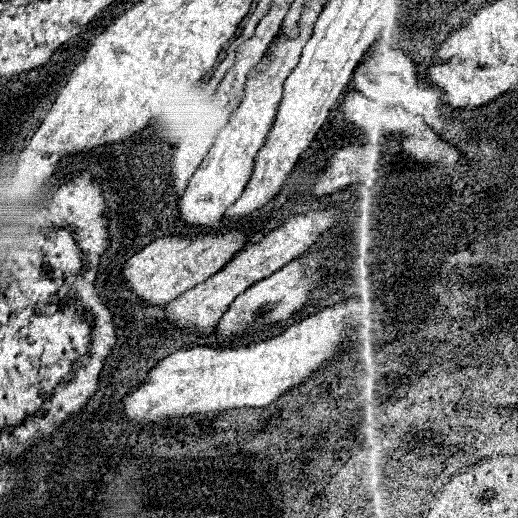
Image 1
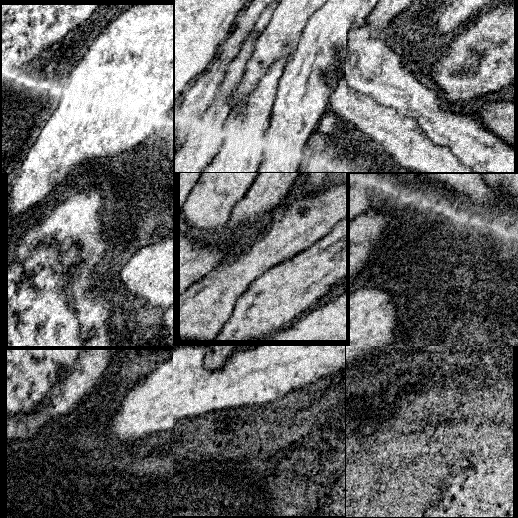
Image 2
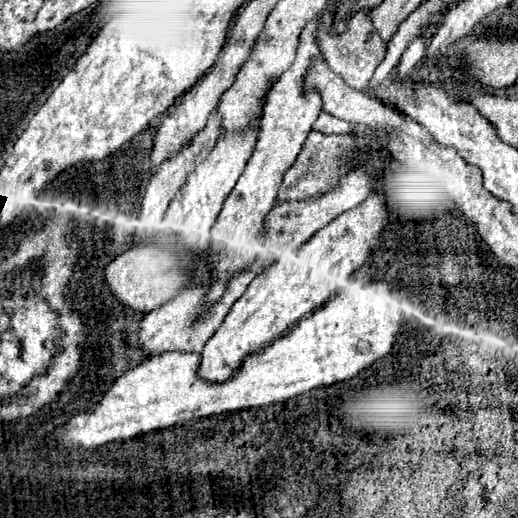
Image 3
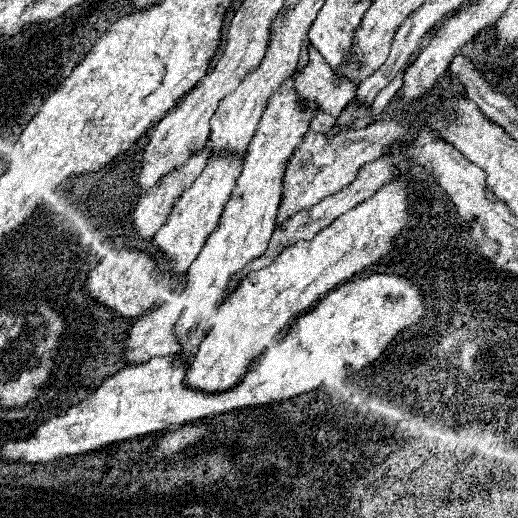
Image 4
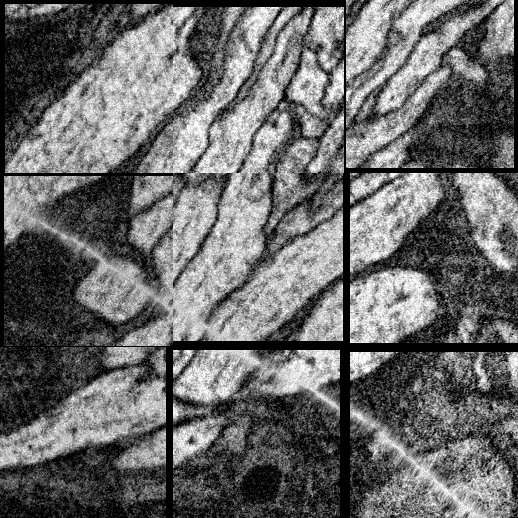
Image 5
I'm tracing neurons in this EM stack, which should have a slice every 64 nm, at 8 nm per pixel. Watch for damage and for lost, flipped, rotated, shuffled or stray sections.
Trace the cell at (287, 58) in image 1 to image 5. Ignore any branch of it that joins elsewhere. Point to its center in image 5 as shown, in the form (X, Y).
(180, 239)

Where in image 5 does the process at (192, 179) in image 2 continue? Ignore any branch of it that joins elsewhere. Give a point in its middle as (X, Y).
(145, 230)

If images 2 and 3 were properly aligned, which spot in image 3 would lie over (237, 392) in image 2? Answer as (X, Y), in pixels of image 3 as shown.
(238, 394)

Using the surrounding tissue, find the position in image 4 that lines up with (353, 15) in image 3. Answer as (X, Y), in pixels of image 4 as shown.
(355, 14)

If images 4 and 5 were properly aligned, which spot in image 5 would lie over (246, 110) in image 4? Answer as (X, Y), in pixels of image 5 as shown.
(244, 117)

